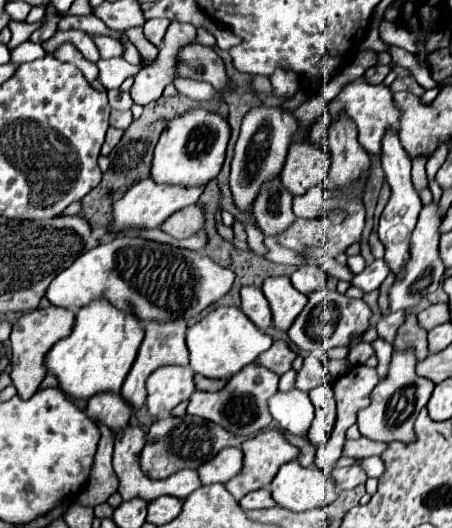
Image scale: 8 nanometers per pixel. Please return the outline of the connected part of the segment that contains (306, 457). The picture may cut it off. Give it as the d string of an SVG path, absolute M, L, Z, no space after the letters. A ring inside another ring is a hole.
M290 434L290 440L292 440L292 444L294 444L294 446L298 446L298 448L300 448L298 462L300 462L302 466L312 466L312 464L314 464L314 454L316 454L316 448L314 448L312 444L308 444L304 438L294 436L294 434Z

